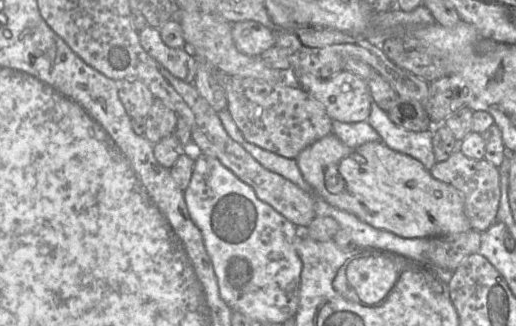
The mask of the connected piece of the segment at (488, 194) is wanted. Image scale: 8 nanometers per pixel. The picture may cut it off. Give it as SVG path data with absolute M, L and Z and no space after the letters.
M456 149L447 160L436 162L429 171L433 178L452 185L462 194L464 212L471 229L484 232L497 221L500 200L499 172L498 168L485 158L480 160L472 159Z

